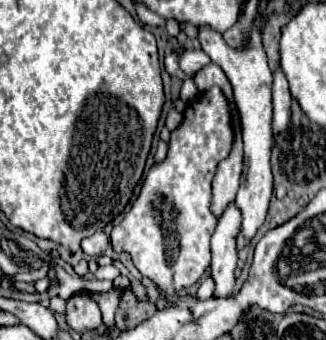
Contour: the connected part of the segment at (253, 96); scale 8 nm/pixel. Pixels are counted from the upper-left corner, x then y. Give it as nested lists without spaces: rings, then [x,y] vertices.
[[[259,21],[255,25],[255,37],[253,45],[247,51],[235,51],[231,49],[225,41],[223,35],[213,31],[211,27],[199,27],[199,43],[201,49],[211,57],[215,65],[219,65],[225,75],[229,77],[235,93],[235,103],[241,115],[241,125],[243,125],[243,145],[245,145],[245,167],[243,167],[243,177],[241,177],[241,187],[235,199],[237,209],[241,211],[241,229],[237,235],[237,249],[241,251],[245,245],[251,243],[259,227],[263,225],[267,217],[267,207],[269,199],[273,193],[273,175],[271,175],[271,81],[273,73],[267,65],[267,57],[263,51],[261,35],[259,35]]]

